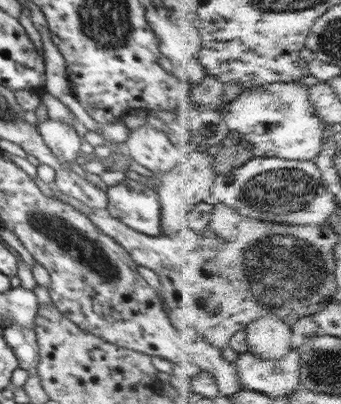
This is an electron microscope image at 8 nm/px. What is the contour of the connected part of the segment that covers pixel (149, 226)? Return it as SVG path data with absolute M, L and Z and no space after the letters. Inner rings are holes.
M136 176L128 177L116 186L107 187L107 210L133 230L160 236L161 205L155 187L150 187Z

